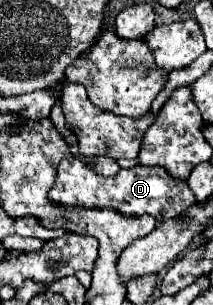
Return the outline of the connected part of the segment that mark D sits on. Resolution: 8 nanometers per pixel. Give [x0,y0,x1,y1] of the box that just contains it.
[48,158,196,222]

